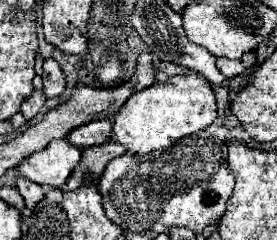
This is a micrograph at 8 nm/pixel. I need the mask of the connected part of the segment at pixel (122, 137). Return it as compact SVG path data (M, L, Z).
M172 76L160 84L148 86L132 94L120 112L114 116L112 140L128 148L128 154L148 154L166 148L176 140L196 134L216 120L216 98L210 82L204 76Z

